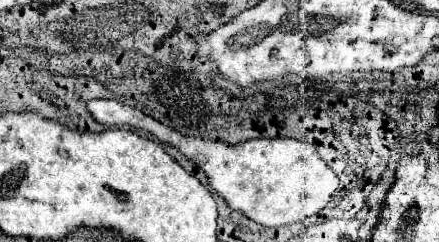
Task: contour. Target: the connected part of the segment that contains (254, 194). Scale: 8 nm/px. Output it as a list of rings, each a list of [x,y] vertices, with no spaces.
[[[91,100],[89,110],[97,122],[103,124],[129,124],[145,128],[161,142],[179,148],[191,162],[197,164],[207,176],[213,190],[241,214],[263,226],[285,226],[301,222],[307,216],[323,210],[339,186],[335,172],[321,160],[317,150],[295,138],[253,138],[241,144],[227,144],[221,140],[183,136],[141,110],[127,106],[119,100]]]

